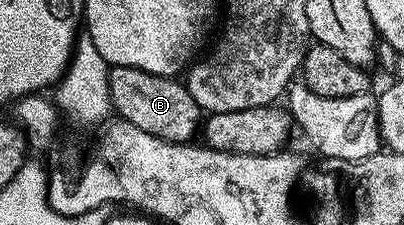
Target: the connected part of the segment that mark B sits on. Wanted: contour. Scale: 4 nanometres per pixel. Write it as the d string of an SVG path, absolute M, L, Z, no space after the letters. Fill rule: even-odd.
M116 65L111 68L108 89L113 112L121 120L140 127L140 131L148 131L148 135L165 141L183 143L193 142L197 133L199 136L204 113L181 80L152 75L136 67Z

